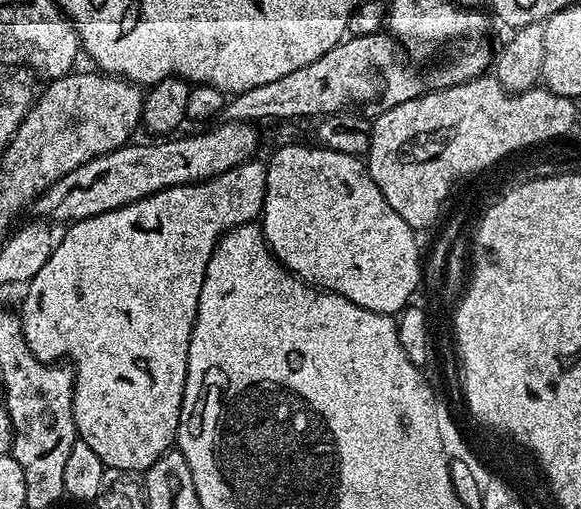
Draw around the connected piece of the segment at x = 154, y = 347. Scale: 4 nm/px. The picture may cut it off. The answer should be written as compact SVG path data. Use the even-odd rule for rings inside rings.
M252 158L200 184L173 186L117 210L74 221L68 227L71 229L58 237L49 262L25 285L27 293L21 311L25 342L32 354L46 364L71 360L67 362L75 374L75 430L78 439L84 440L106 467L146 473L176 443L189 342L207 263L225 233L260 219L267 166L257 161Z

